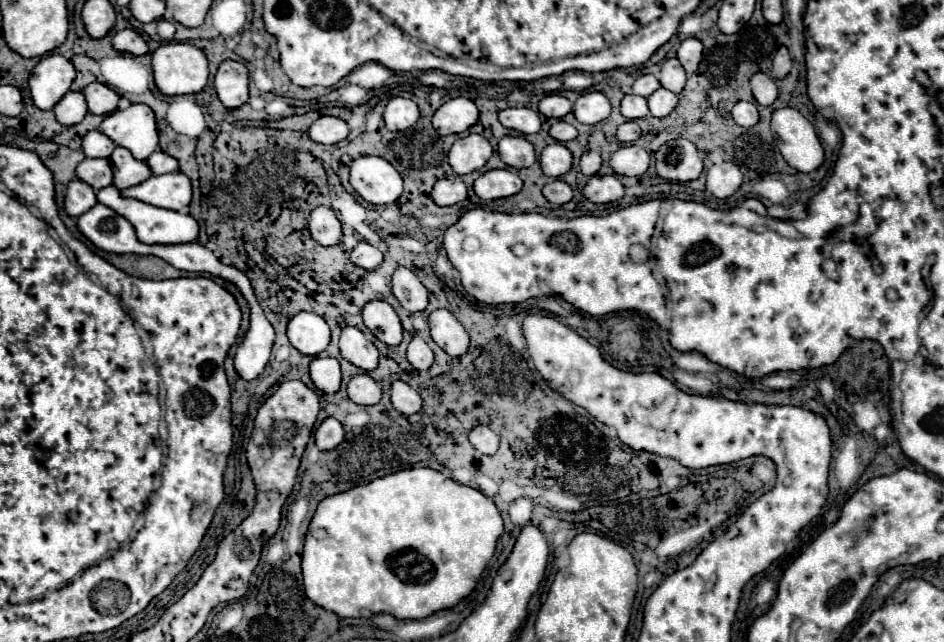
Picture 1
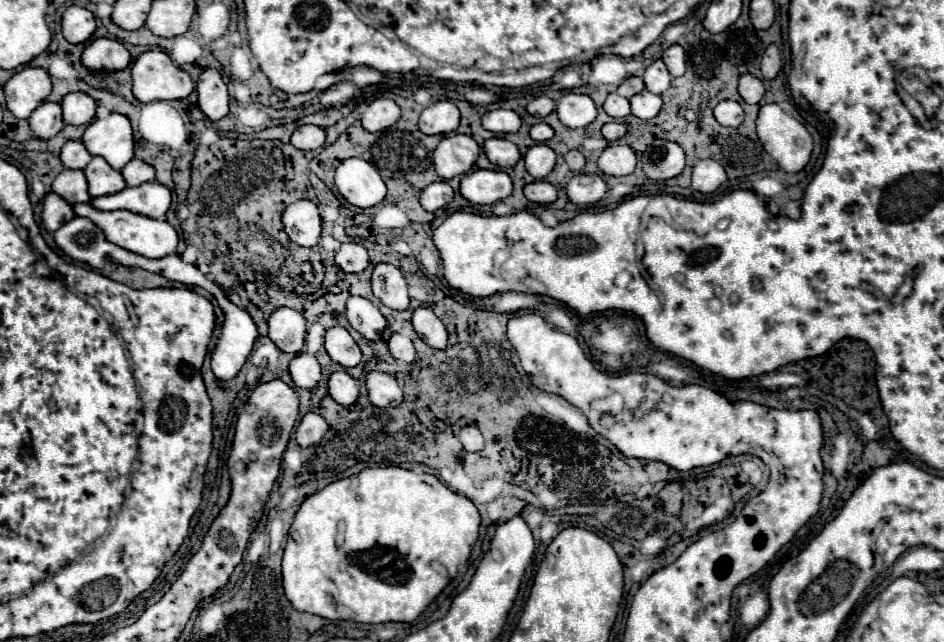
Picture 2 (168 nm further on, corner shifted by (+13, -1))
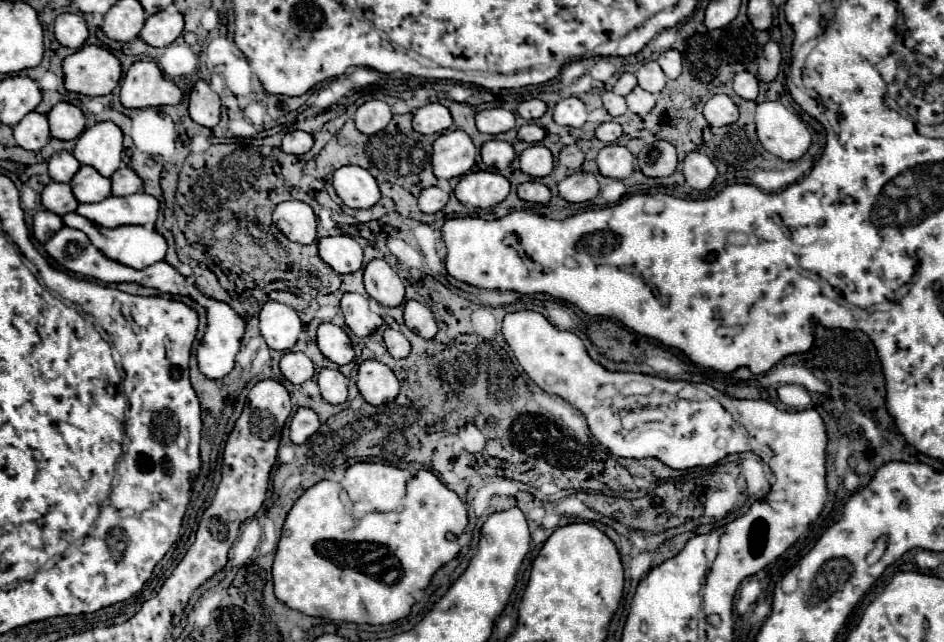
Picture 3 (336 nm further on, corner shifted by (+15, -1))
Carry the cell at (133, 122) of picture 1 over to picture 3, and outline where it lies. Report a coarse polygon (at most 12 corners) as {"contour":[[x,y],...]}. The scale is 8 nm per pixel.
{"contour":[[113,122],[87,128],[73,148],[81,164],[111,176],[123,132]]}

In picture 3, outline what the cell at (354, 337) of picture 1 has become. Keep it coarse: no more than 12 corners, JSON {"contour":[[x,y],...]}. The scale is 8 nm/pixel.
{"contour":[[335,324],[317,330],[319,350],[343,366],[355,358],[349,336]]}

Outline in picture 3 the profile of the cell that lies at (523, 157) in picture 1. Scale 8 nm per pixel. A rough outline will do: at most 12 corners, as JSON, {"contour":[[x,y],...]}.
{"contour":[[489,140],[481,148],[487,166],[507,168],[513,158],[509,142]]}

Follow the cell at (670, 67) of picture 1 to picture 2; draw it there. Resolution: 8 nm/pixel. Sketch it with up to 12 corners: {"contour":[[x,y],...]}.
{"contour":[[655,60],[643,74],[645,90],[663,94],[671,74],[663,60]]}

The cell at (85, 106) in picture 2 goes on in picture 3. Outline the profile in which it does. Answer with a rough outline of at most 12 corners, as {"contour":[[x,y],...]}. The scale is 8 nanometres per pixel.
{"contour":[[59,102],[47,114],[51,136],[73,140],[85,130],[79,106]]}

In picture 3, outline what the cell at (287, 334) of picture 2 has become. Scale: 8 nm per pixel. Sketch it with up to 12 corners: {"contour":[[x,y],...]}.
{"contour":[[267,302],[259,328],[269,348],[287,352],[303,324],[293,308]]}

